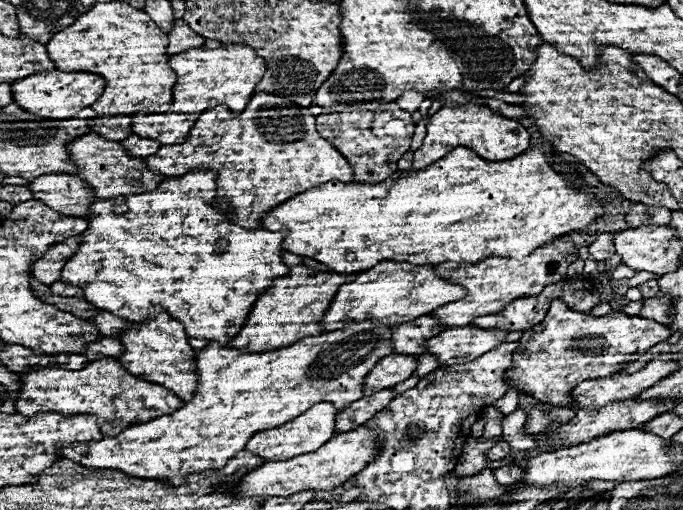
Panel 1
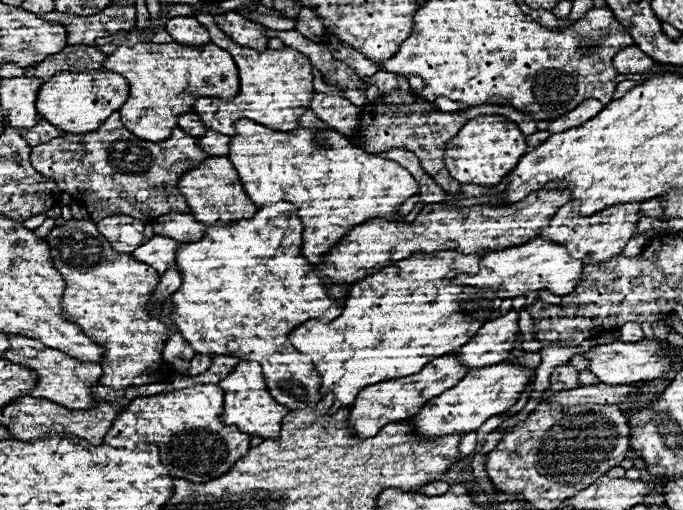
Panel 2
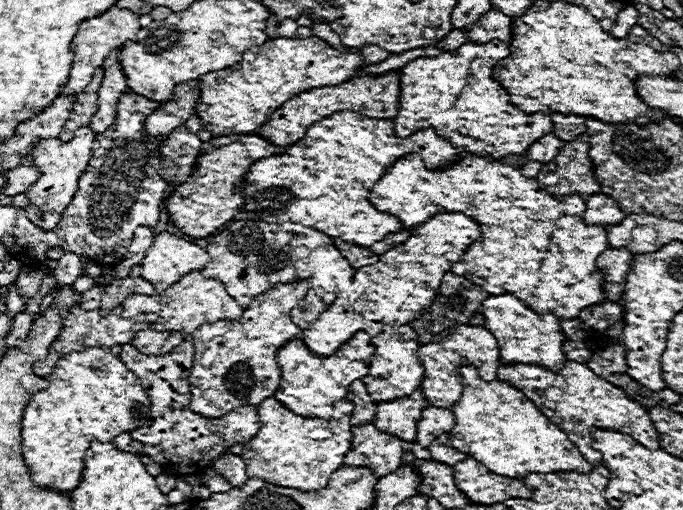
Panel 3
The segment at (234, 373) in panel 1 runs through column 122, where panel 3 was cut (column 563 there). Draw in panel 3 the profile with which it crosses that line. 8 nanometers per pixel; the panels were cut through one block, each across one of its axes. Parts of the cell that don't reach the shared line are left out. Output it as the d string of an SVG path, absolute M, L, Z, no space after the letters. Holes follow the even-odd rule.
M462 366L462 396L460 400L450 406L450 410L456 416L456 426L450 430L450 442L456 450L464 450L478 462L484 462L488 470L494 470L496 474L512 476L512 478L524 478L526 474L554 474L554 472L580 472L588 474L592 470L592 464L582 458L574 442L568 438L564 430L560 430L556 424L552 424L536 406L532 400L524 396L518 388L514 388L508 382L492 380L486 382L480 378L480 374L474 370L474 366Z

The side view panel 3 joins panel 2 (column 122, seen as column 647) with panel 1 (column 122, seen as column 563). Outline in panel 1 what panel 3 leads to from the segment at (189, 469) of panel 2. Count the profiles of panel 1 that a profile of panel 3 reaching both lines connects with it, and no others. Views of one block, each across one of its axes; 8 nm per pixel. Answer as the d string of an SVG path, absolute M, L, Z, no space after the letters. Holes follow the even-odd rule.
M100 358L88 362L82 370L64 368L40 368L20 372L20 394L16 400L16 412L32 416L36 412L56 412L56 414L92 414L98 418L98 428L106 426L108 434L118 434L124 426L132 422L148 422L168 410L182 406L180 398L164 386L140 380L128 374L120 362L112 358Z

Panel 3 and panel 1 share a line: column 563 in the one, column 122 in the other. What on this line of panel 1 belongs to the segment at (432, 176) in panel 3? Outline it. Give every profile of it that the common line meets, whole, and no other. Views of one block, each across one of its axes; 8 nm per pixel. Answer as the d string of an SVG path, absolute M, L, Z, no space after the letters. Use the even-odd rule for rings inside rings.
M192 170L184 176L168 176L166 180L162 180L158 184L158 188L154 188L150 192L130 194L130 196L124 196L124 198L114 198L114 200L92 202L88 206L90 208L88 210L88 228L80 234L82 242L80 242L78 250L66 262L66 266L60 274L60 282L80 286L84 290L84 300L86 302L90 302L92 306L96 306L100 310L114 312L116 316L120 316L124 320L144 322L144 318L152 316L160 306L160 310L168 312L172 318L182 322L182 326L184 326L184 330L188 332L190 338L202 338L202 340L214 340L214 342L226 344L228 338L236 336L236 332L240 332L240 326L244 326L244 318L248 316L248 310L252 310L252 304L256 302L256 298L272 284L274 278L288 274L288 266L282 264L282 258L280 258L282 256L280 238L284 238L282 234L270 234L266 230L250 230L250 228L242 228L242 226L234 224L220 210L216 210L212 206L214 196L216 196L216 170Z

